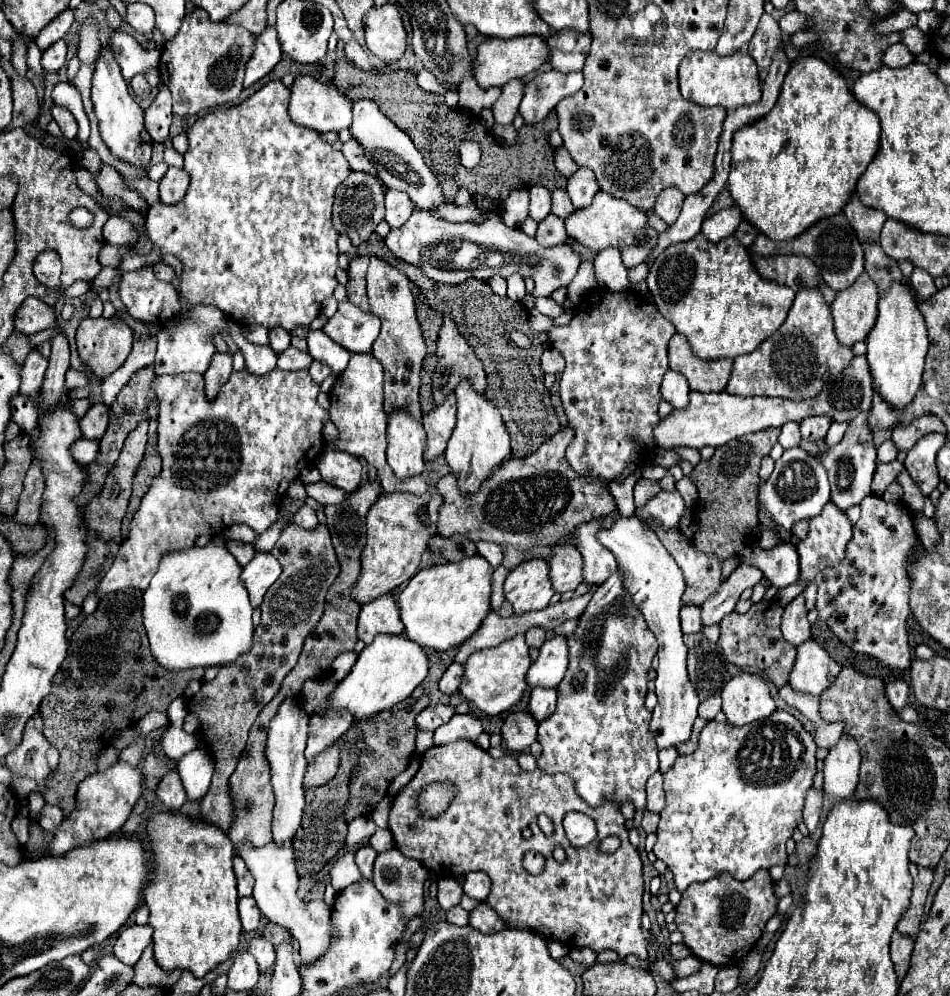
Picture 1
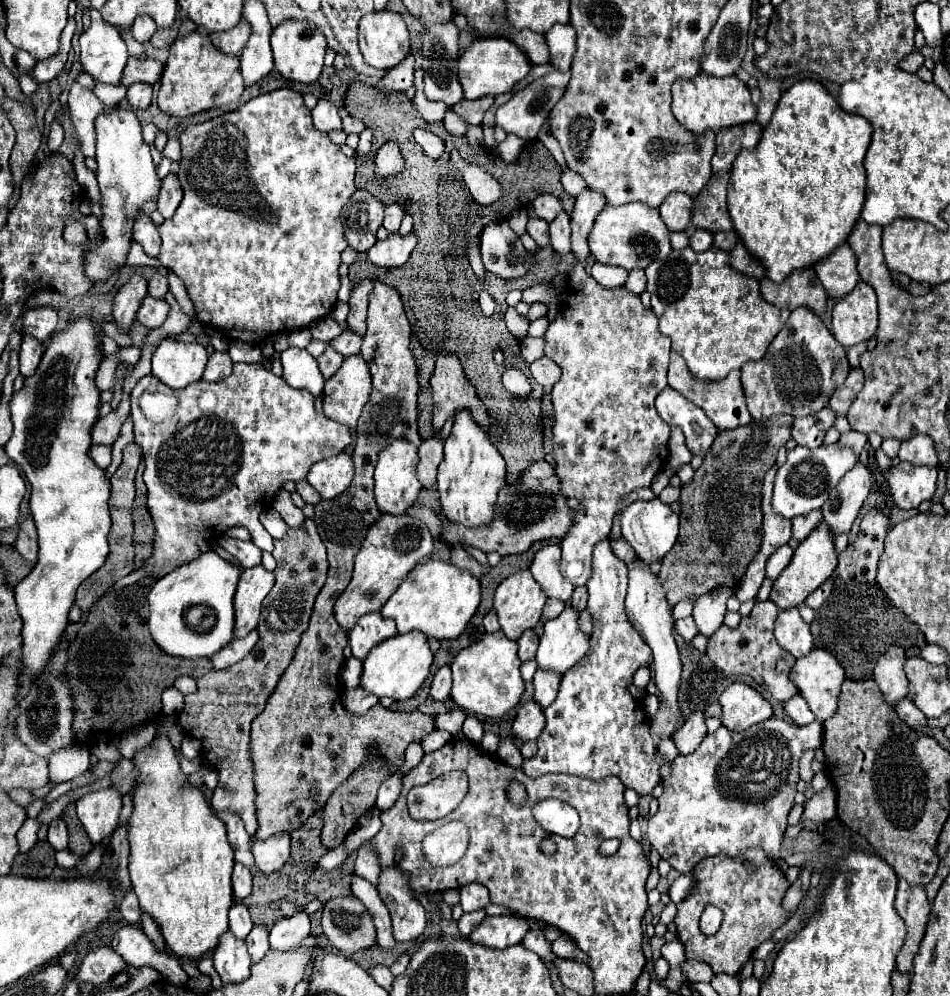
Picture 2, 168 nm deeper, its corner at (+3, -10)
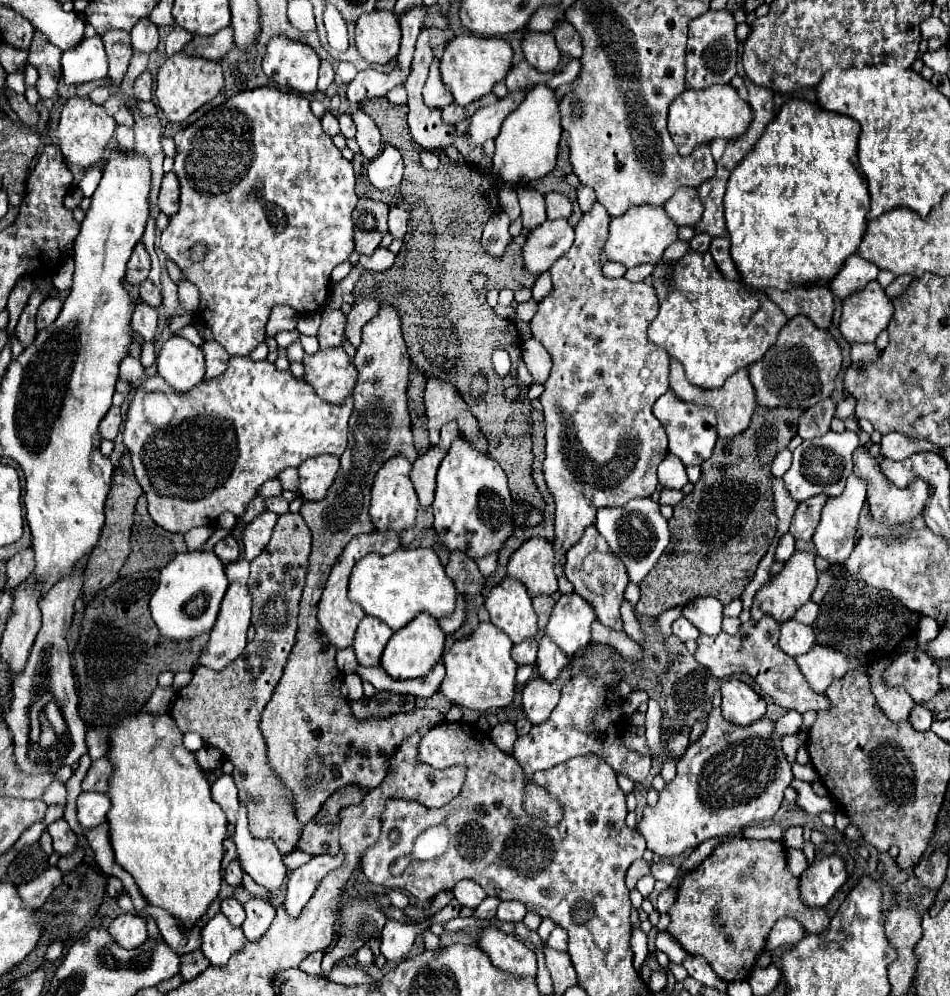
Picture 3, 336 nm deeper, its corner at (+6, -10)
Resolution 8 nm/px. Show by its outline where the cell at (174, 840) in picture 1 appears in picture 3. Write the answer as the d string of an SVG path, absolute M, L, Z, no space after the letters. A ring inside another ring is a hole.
M122 715L116 729L110 731L108 759L114 765L108 791L112 801L108 823L116 863L134 877L140 893L150 905L156 905L176 917L182 931L190 933L208 911L210 903L218 897L222 885L222 843L228 835L226 815L222 807L212 801L204 771L198 767L194 753L182 745L182 731L168 715Z

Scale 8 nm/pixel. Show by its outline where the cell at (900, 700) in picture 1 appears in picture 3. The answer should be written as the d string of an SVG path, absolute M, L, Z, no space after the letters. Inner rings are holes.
M914 705L914 709L910 711L908 721L916 731L928 731L934 719L932 719L932 713L924 705Z

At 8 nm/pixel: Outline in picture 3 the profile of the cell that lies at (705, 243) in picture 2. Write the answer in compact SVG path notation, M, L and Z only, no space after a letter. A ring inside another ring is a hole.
M674 241L668 249L666 249L666 253L664 253L664 261L676 261L676 259L680 259L684 253L688 251L688 241Z

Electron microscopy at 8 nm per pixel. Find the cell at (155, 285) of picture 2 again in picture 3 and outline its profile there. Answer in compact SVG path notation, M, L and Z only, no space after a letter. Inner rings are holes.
M146 279L142 285L140 285L140 299L144 303L148 303L150 307L158 307L162 303L162 297L160 297L160 287L156 283L152 283L150 279Z

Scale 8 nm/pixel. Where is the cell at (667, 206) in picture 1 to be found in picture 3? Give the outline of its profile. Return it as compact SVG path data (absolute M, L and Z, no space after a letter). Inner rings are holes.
M694 187L678 189L666 203L666 213L676 225L696 225L702 217L702 205L698 201L698 193Z

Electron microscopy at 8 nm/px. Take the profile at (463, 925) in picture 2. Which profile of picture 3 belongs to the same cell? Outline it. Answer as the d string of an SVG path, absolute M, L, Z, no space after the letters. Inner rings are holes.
M486 897L476 909L474 909L474 919L478 919L478 921L488 921L488 919L494 919L494 915L496 915L496 907L498 907L498 903L500 903L500 899L492 899L492 897Z

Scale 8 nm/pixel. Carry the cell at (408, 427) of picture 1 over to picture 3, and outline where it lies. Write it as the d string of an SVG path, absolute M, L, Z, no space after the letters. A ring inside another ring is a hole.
M394 455L392 459L388 459L378 473L374 475L374 483L372 483L372 503L370 503L370 517L376 525L378 531L404 531L406 527L412 527L416 521L416 511L420 507L418 499L416 499L416 491L414 485L408 477L412 469L412 463L404 457L404 455Z

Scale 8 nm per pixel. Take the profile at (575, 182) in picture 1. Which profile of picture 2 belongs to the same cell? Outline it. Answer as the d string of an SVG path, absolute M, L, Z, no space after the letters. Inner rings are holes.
M585 189L579 197L577 197L577 203L575 203L575 211L571 215L571 227L573 227L573 255L579 259L573 269L569 271L567 275L567 299L565 299L565 309L561 309L555 319L549 321L549 329L545 331L543 339L545 339L545 355L549 359L553 359L563 375L561 379L553 385L551 389L551 401L553 401L553 411L555 411L555 425L553 425L553 459L555 459L555 473L561 481L561 493L565 493L565 497L575 497L579 499L579 507L575 509L575 515L573 515L573 525L569 529L569 533L565 535L565 539L561 541L561 575L573 583L573 585L585 585L585 581L589 579L591 575L591 551L593 551L593 545L599 543L601 539L607 539L609 537L609 531L611 531L611 525L613 525L613 517L617 515L619 511L619 503L625 495L629 495L631 491L635 489L641 489L641 487L651 487L653 483L653 477L665 467L667 463L667 441L669 441L669 435L671 435L671 429L669 425L665 425L665 421L661 421L659 413L655 411L655 397L667 387L667 367L669 367L669 351L671 351L671 341L669 337L665 337L663 333L659 333L657 329L657 317L655 313L651 311L651 307L645 307L639 299L639 295L633 295L633 293L627 293L625 287L621 289L607 289L607 287L601 287L587 271L585 271L585 259L589 257L589 245L587 245L587 237L593 229L593 221L597 217L597 213L601 213L601 209L605 207L605 197L597 191L591 191L591 189Z

